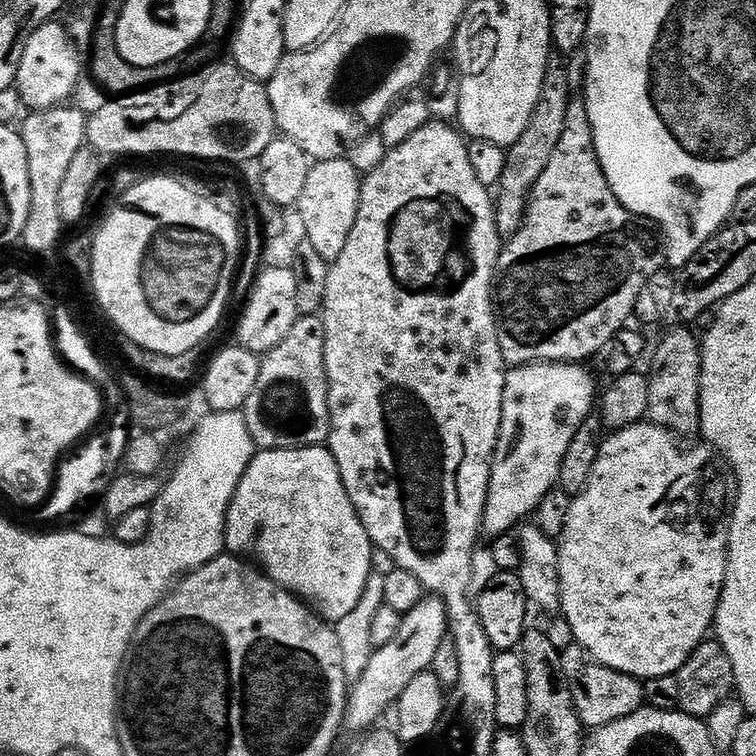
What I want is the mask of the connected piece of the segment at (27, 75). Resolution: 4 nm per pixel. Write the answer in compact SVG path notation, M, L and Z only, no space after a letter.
M58 20L44 23L24 42L16 75L15 87L21 94L24 108L31 111L56 108L65 105L76 90L82 74L82 62L73 35Z

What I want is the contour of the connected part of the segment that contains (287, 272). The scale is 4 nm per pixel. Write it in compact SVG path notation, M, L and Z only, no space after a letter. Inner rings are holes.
M291 267L266 268L253 279L252 287L247 293L248 305L245 306L244 313L240 316L240 325L236 328L236 336L240 339L237 340L239 347L257 354L274 351L284 341L286 334L294 330L297 320L301 317L295 271Z

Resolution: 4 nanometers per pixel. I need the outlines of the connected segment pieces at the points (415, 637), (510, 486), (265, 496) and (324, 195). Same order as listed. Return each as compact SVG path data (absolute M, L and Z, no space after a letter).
M425 598L414 606L414 610L403 613L404 621L398 630L398 638L386 646L375 649L363 675L354 682L348 698L346 724L350 729L364 734L384 716L384 711L391 709L400 699L402 690L414 682L418 674L429 671L438 646L442 646L450 632L448 607L439 598Z
M583 363L525 364L505 375L502 422L484 507L483 531L495 538L511 533L560 483L563 459L579 428L598 404L596 380Z
M324 446L257 451L234 490L224 527L224 542L231 555L247 558L259 566L279 588L285 588L297 600L304 601L321 620L329 622L346 618L358 606L366 582L374 575L372 539L358 518L354 502L350 502L350 494L346 494L338 462Z
M346 158L313 163L310 178L306 180L306 190L302 190L298 213L308 235L307 243L312 244L324 260L336 260L338 254L346 250L346 238L350 238L350 230L354 230L354 222L358 218L361 183L361 173L356 172Z

